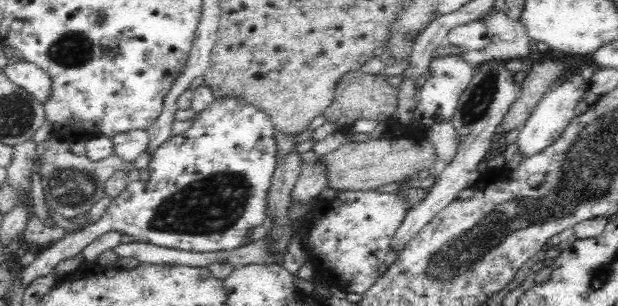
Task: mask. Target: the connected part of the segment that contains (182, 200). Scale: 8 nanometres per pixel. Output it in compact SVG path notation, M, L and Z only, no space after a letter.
M229 94L228 96L222 96L222 98L215 98L210 103L210 106L207 106L193 116L192 124L190 124L190 128L188 128L188 130L184 130L184 132L182 132L182 134L178 134L178 136L170 136L164 144L160 144L160 146L154 150L151 155L151 161L147 166L148 170L150 170L149 178L147 180L142 180L135 176L130 180L128 179L124 190L120 192L118 197L112 198L110 205L106 208L98 220L86 225L84 228L81 228L76 232L64 234L64 238L53 242L49 247L46 247L45 250L38 251L34 261L22 270L22 284L24 284L24 286L28 286L34 278L50 274L52 270L55 270L59 262L68 260L77 254L81 254L84 248L86 248L89 244L92 244L98 236L102 236L102 234L106 234L106 232L110 231L116 231L121 235L128 234L128 236L132 236L133 240L136 242L145 242L153 244L154 246L176 248L178 250L188 252L222 252L227 250L236 250L237 248L247 245L252 242L251 235L253 230L257 226L265 225L267 220L266 205L268 205L268 191L272 182L274 171L276 170L276 156L278 156L278 153L276 153L276 132L273 120L270 116L268 116L263 110L256 108L253 104L246 102L243 98L236 98L235 96L229 96Z

